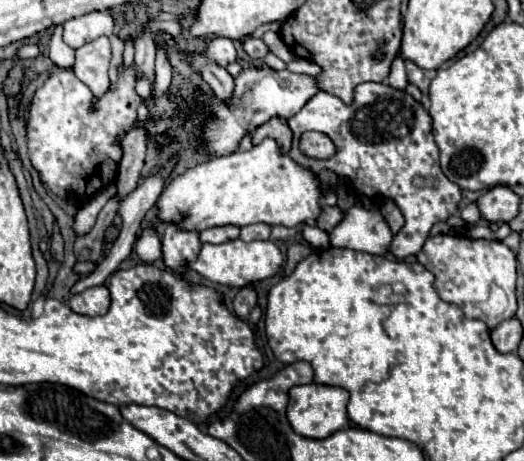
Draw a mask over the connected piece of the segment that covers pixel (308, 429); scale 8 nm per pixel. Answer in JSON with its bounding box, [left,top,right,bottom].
[286,383,348,439]

